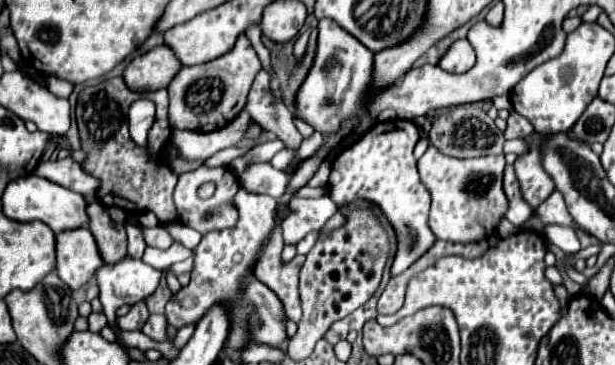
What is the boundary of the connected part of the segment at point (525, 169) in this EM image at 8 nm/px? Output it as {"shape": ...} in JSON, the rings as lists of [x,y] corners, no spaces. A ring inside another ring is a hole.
{"shape":[[[533,133],[533,135],[527,137],[527,141],[531,143],[531,149],[529,149],[529,153],[517,157],[517,161],[515,161],[515,173],[517,173],[517,179],[521,183],[523,199],[531,207],[537,207],[537,205],[541,205],[555,191],[555,185],[553,185],[551,177],[541,167],[541,159],[539,159],[539,135]]]}

